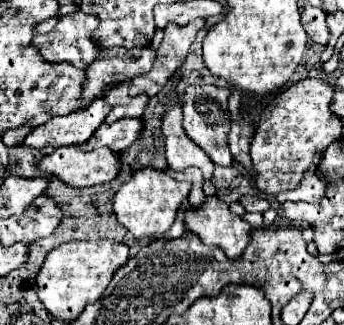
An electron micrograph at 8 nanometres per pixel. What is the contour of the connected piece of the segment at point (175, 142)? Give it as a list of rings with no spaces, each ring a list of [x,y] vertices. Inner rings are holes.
[[[171,107],[163,117],[163,135],[165,135],[165,153],[167,153],[167,165],[171,171],[181,173],[187,167],[199,167],[203,171],[205,181],[213,179],[215,165],[209,161],[207,153],[199,149],[189,137],[185,135],[185,129],[181,125],[181,107]]]

